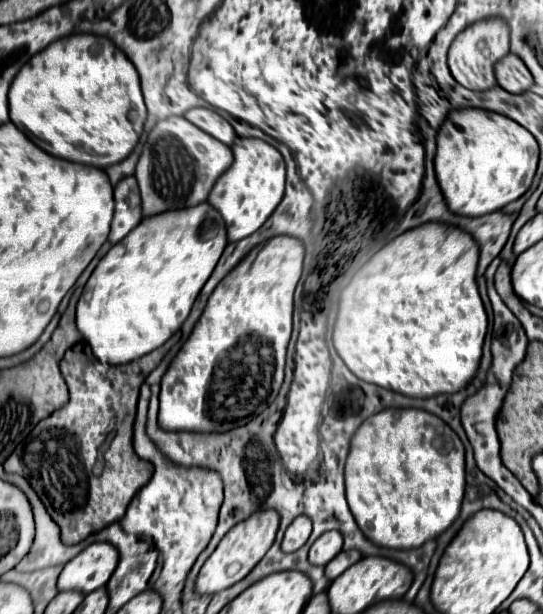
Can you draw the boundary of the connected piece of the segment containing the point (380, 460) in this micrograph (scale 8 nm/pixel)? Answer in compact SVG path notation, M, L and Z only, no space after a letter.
M384 409L372 417L368 417L358 431L352 437L350 443L350 453L348 453L348 461L346 461L346 499L348 505L352 507L352 515L360 527L360 531L374 543L380 547L388 547L388 549L418 549L422 547L426 541L436 539L442 535L442 531L446 531L460 515L460 507L462 507L462 499L464 499L464 489L466 489L466 463L464 463L464 445L458 439L458 435L436 415L422 411L422 409Z

